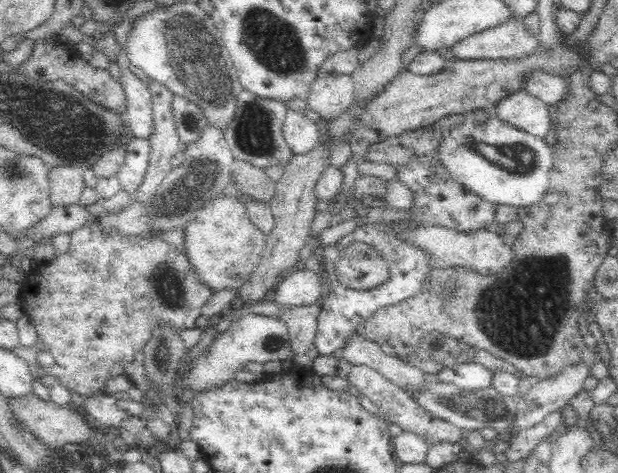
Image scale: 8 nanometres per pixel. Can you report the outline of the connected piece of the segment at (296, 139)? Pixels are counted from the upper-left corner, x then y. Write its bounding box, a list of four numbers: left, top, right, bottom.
[284,108,320,153]

